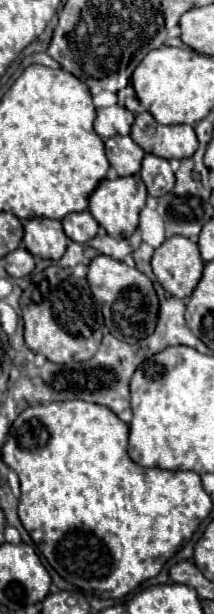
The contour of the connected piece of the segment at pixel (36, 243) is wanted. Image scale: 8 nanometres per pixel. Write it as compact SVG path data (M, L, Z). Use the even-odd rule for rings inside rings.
M31 218L25 222L25 248L37 256L47 260L59 260L67 250L67 234L59 220L51 218Z

